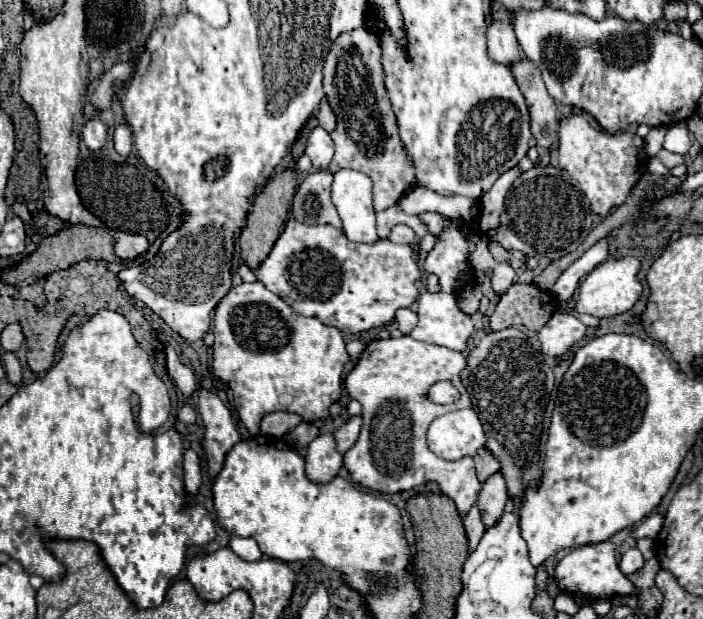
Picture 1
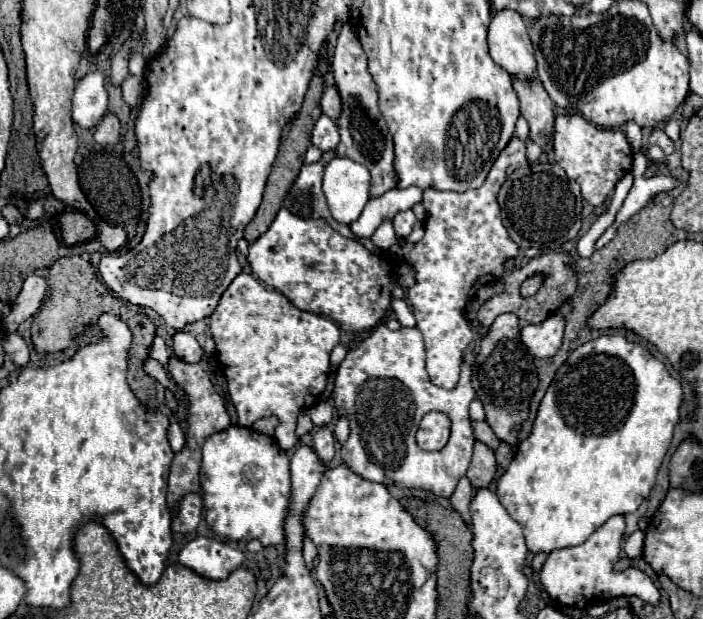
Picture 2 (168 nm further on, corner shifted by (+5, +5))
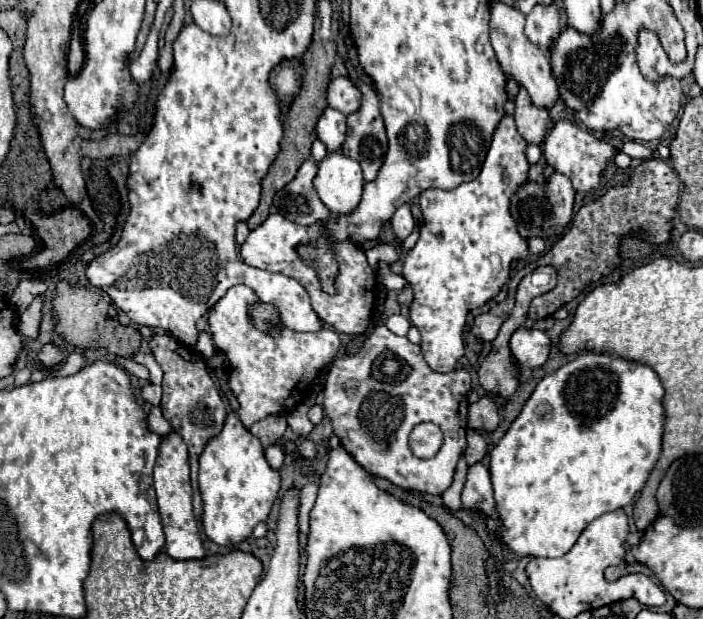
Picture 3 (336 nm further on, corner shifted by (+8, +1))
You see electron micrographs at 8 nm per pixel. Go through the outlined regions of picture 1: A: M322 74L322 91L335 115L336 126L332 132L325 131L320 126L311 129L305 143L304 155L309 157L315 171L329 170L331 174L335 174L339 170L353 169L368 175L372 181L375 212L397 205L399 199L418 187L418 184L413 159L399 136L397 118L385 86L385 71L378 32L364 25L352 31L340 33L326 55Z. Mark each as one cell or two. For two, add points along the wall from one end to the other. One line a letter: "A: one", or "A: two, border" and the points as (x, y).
A: two, border (330, 132), (333, 154), (332, 159), (327, 165), (328, 169)

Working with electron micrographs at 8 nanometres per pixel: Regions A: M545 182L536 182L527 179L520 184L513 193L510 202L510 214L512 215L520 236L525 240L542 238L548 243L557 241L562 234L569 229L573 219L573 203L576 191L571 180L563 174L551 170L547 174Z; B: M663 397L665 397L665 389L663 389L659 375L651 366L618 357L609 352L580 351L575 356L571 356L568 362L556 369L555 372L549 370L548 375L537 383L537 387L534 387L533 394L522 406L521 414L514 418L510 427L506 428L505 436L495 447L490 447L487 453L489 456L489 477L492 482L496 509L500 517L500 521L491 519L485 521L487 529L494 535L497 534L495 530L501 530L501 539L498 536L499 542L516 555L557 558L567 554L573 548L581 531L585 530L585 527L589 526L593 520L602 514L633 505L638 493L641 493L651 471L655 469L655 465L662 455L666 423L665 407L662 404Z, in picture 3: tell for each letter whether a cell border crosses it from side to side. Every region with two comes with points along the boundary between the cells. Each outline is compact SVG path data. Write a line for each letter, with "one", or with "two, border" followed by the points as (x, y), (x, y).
A: one
B: one

